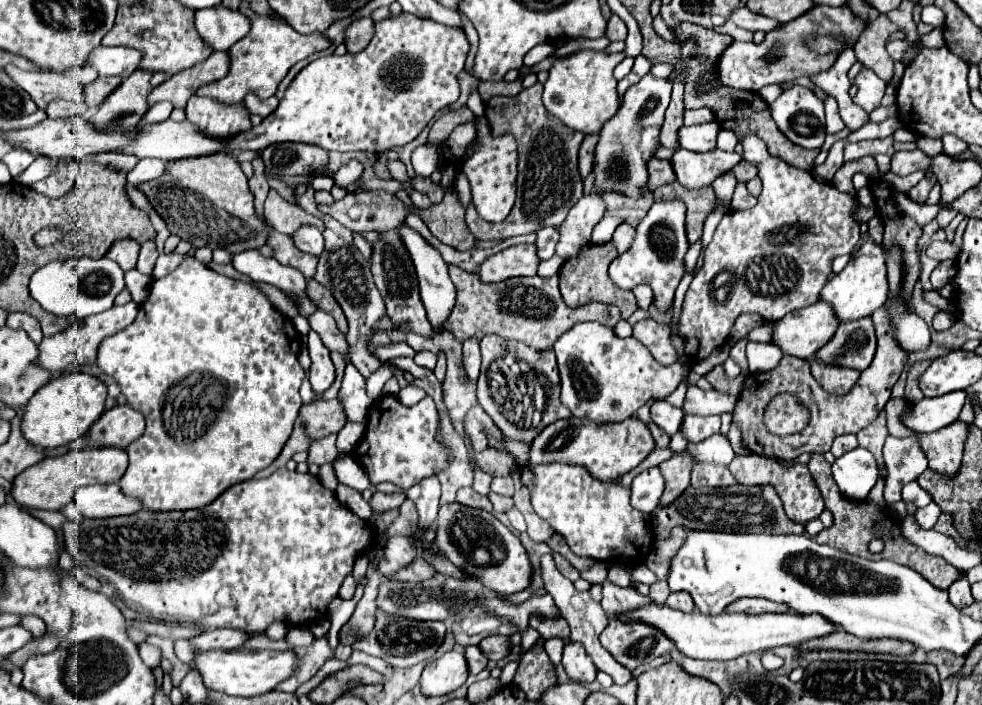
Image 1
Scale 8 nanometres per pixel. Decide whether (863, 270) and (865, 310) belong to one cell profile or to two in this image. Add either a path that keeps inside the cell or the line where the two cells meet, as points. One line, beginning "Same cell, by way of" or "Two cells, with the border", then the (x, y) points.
Same cell, by way of (857, 286)

